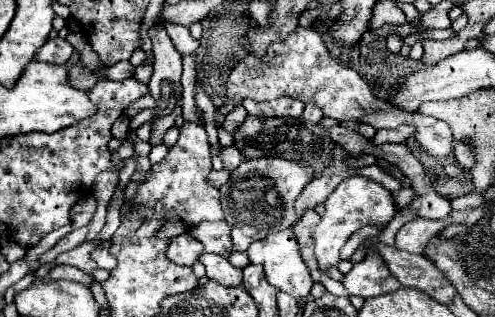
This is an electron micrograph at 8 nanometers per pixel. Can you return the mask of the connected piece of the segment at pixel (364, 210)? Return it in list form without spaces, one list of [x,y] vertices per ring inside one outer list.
[[[349,176],[345,182],[341,182],[335,192],[325,202],[325,216],[313,228],[313,242],[315,242],[315,258],[319,262],[319,268],[325,270],[327,266],[339,264],[339,250],[343,248],[352,234],[361,230],[363,226],[379,226],[385,228],[389,220],[395,216],[397,208],[393,202],[393,196],[387,188],[383,188],[379,182],[369,180],[365,176]]]

